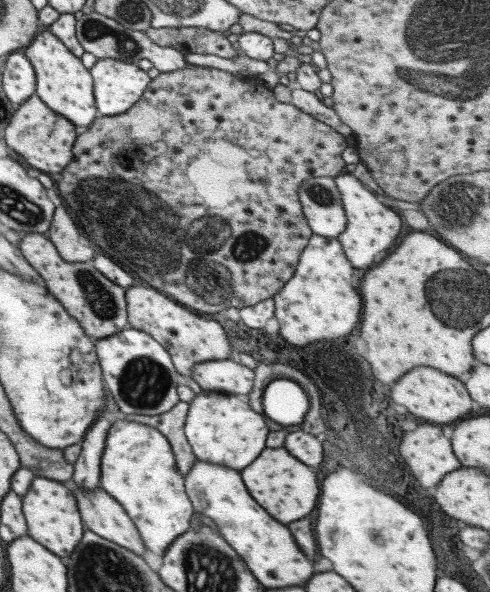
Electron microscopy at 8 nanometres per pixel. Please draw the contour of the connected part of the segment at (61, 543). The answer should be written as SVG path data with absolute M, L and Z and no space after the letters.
M35 476L28 486L28 491L21 497L21 512L27 535L61 559L78 545L82 537L84 525L78 513L76 498L63 482Z

